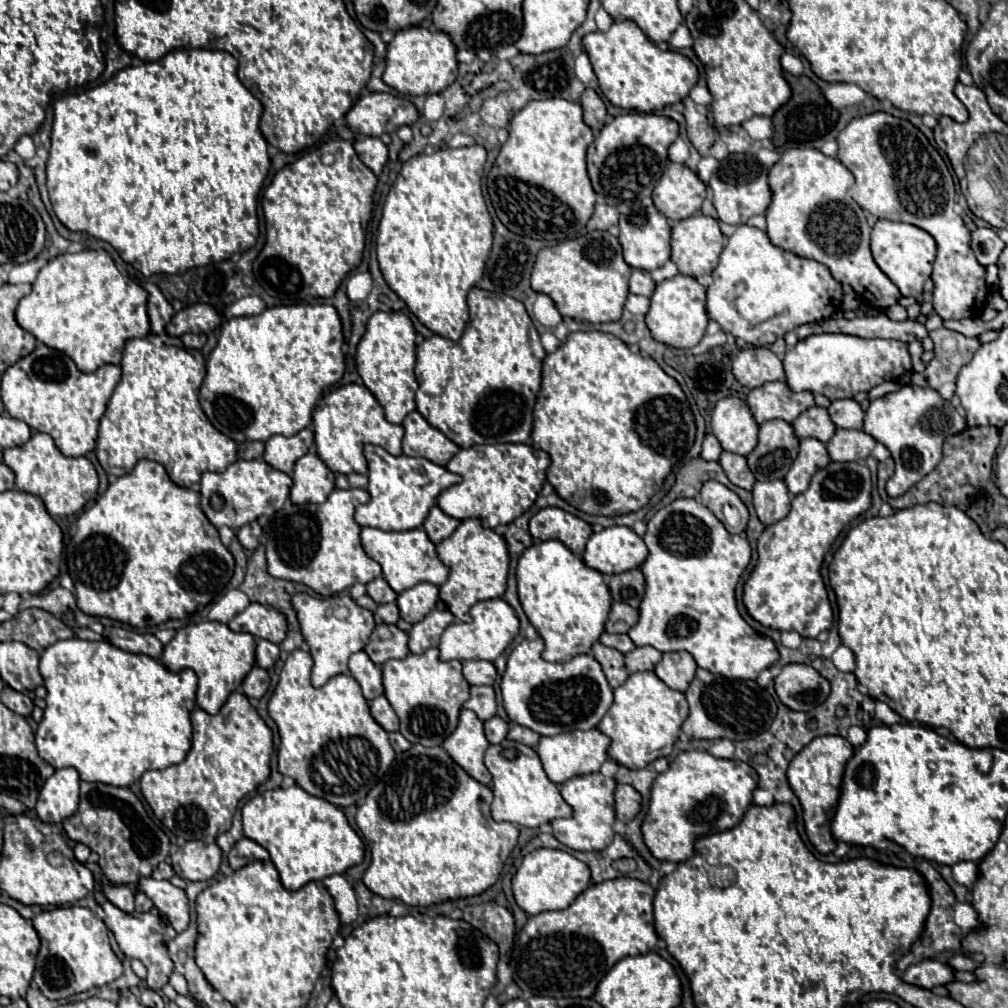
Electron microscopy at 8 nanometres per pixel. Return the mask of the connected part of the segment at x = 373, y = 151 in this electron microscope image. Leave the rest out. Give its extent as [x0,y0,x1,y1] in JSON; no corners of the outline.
[354,135,388,175]

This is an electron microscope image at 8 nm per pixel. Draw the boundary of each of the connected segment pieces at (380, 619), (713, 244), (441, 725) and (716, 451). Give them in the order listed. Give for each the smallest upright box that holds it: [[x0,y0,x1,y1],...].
[[374,603,398,623],[670,213,724,279],[382,649,470,747],[700,433,722,461]]

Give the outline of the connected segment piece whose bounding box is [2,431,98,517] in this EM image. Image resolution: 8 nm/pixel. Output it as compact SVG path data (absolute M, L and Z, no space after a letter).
M34 431L30 441L20 447L4 449L4 463L16 475L16 487L24 493L36 495L44 501L46 511L52 517L68 517L82 511L90 501L94 501L98 491L98 473L86 457L64 457L54 445L52 437Z

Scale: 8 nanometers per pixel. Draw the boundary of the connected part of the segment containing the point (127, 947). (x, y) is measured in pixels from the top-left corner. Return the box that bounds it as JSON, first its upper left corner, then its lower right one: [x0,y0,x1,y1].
[102,901,174,993]

